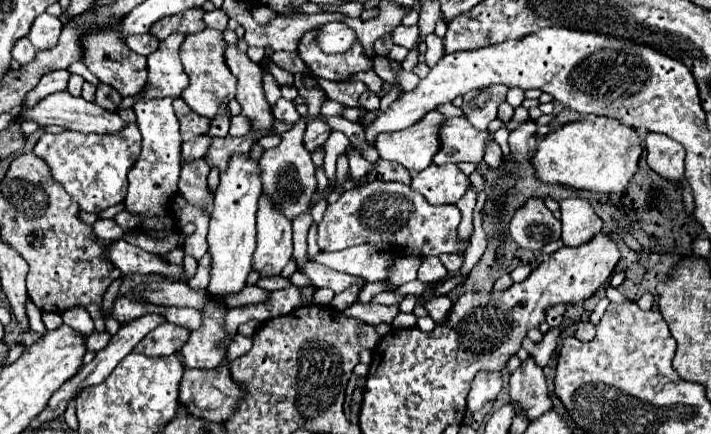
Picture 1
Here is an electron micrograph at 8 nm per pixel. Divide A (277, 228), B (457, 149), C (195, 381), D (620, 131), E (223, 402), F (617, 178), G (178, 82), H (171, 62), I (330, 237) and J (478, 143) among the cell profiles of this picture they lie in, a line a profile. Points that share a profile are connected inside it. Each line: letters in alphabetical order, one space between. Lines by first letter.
A
B J
C E
D F
G H
I

